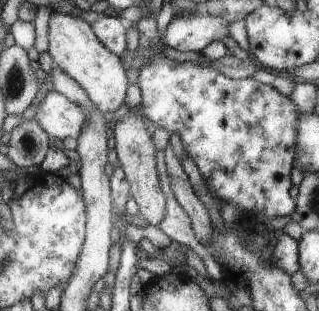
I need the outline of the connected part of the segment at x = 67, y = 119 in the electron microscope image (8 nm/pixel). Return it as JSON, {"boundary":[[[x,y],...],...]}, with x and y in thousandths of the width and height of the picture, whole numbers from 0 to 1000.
{"boundary":[[[163,293],[147,296],[129,322],[107,379],[154,437],[194,453],[201,444],[241,450],[260,424],[273,367],[248,334],[223,328],[179,293]]]}

